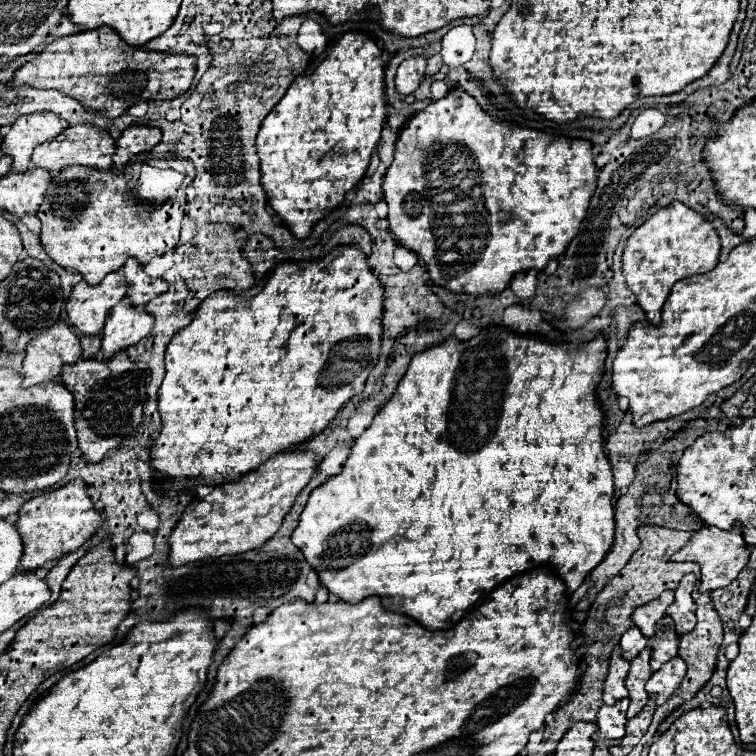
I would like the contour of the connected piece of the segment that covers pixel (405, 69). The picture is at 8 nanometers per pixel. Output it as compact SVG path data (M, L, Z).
M412 56L408 60L404 60L398 66L398 74L396 74L396 90L404 96L412 94L424 80L424 72L426 72L426 58L422 56Z

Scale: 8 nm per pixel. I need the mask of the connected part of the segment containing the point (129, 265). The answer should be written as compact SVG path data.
M130 258L124 264L124 276L126 276L126 286L128 286L128 300L130 304L134 304L136 308L144 308L152 298L164 294L168 290L168 282L160 280L160 278L150 278L144 274L142 266L138 264L138 260Z

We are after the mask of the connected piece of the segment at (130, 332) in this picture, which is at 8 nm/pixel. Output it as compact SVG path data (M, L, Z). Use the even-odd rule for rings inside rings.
M120 302L116 304L108 318L106 326L102 330L102 356L104 360L110 360L114 352L126 350L134 344L138 344L142 338L150 334L154 326L154 318L146 312L138 312L136 308Z

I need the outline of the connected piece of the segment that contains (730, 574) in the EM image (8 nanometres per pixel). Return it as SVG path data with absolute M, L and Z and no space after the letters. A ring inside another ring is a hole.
M734 524L730 530L720 530L716 526L704 526L698 532L692 534L692 538L674 554L670 556L672 562L696 562L700 564L700 592L712 592L714 588L724 588L728 586L740 570L748 562L748 548L742 538L742 526Z

